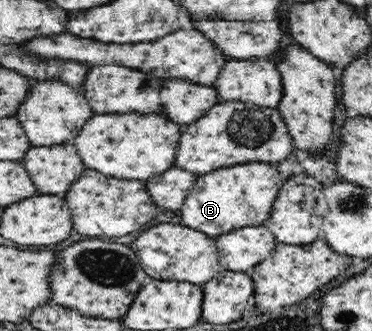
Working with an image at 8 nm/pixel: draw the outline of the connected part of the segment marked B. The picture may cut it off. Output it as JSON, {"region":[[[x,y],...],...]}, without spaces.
{"region":[[[261,160],[230,164],[197,174],[177,211],[179,222],[213,237],[250,225],[262,225],[284,179],[276,163]]]}

